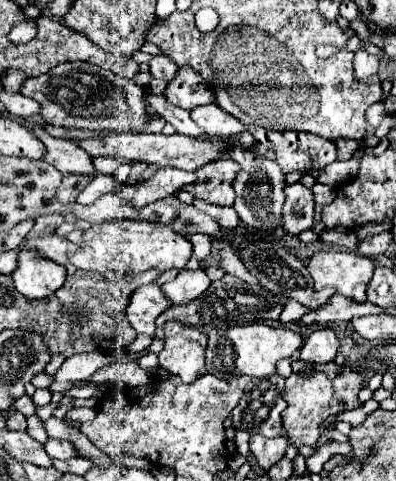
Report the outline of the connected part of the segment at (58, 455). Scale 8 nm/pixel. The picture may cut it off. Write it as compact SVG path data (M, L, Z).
M48 437L48 441L44 443L44 451L54 457L54 459L70 459L76 457L76 451L72 447L70 441L64 439L56 439L56 437Z

